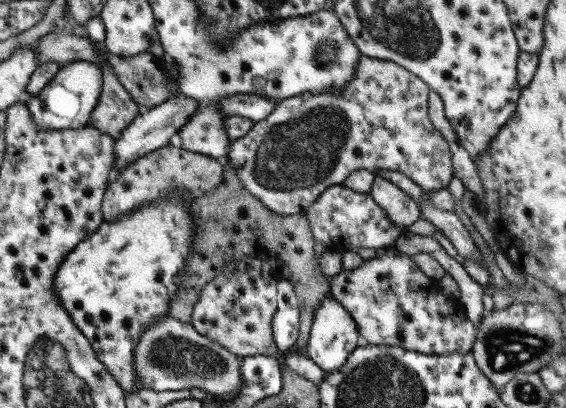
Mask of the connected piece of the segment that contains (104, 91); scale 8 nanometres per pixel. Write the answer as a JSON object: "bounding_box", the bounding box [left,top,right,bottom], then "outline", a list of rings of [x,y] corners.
{"bounding_box":[87,59,142,136],"outline":[[[104,59],[100,61],[100,73],[102,74],[101,93],[98,103],[90,113],[87,126],[94,127],[104,134],[116,136],[142,111],[116,79],[112,67],[104,63]]]}

